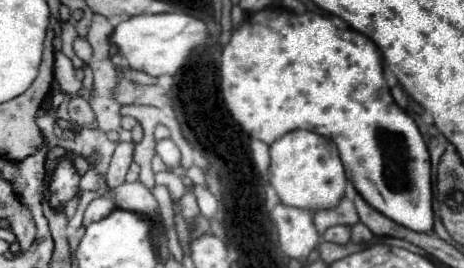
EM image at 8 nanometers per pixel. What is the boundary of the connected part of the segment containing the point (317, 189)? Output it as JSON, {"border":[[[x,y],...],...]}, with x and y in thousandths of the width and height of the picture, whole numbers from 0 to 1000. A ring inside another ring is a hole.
{"border":[[[623,489],[619,504],[610,504],[593,534],[584,534],[580,578],[584,578],[584,608],[575,631],[580,690],[597,713],[610,765],[683,787],[683,780],[709,780],[709,765],[726,765],[726,750],[735,750],[739,713],[744,713],[744,646],[739,646],[739,616],[735,616],[726,549],[713,519],[679,504],[670,489]]]}

